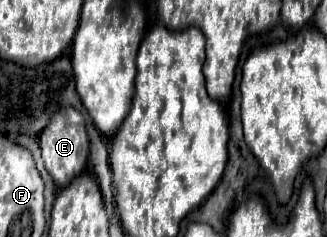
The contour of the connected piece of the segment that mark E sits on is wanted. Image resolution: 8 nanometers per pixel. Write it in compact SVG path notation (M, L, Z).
M74 108L60 110L50 120L50 126L46 126L46 130L38 136L38 142L40 142L44 166L46 166L48 174L52 176L56 188L66 188L76 176L80 176L86 170L88 134L86 134L86 128L84 128L84 122L82 122L82 114L78 110L74 110Z

